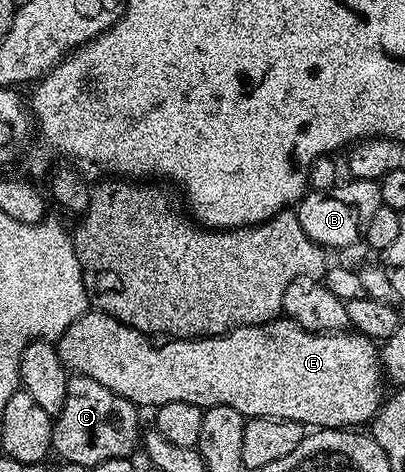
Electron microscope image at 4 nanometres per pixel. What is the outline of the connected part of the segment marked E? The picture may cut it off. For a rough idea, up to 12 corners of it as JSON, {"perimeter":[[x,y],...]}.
{"perimeter":[[90,308],[55,344],[132,405],[372,422],[370,337],[288,319],[152,345]]}

